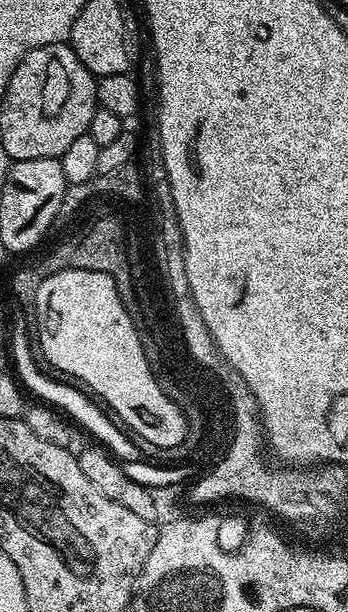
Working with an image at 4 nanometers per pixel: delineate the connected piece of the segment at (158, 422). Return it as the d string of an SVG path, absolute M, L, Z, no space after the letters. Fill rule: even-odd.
M62 270L42 281L37 292L36 308L42 349L56 372L87 387L137 439L145 438L150 445L160 446L159 449L164 452L182 444L180 438L184 423L143 356L139 334L119 299L118 288L112 277L106 272Z

